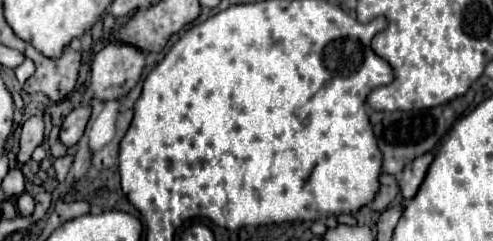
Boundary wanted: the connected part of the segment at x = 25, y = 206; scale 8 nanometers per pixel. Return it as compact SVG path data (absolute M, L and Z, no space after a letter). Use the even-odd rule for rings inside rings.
M22 193L22 195L16 199L16 207L18 207L18 211L20 211L22 217L30 217L30 215L34 213L34 199L32 199L32 195Z

